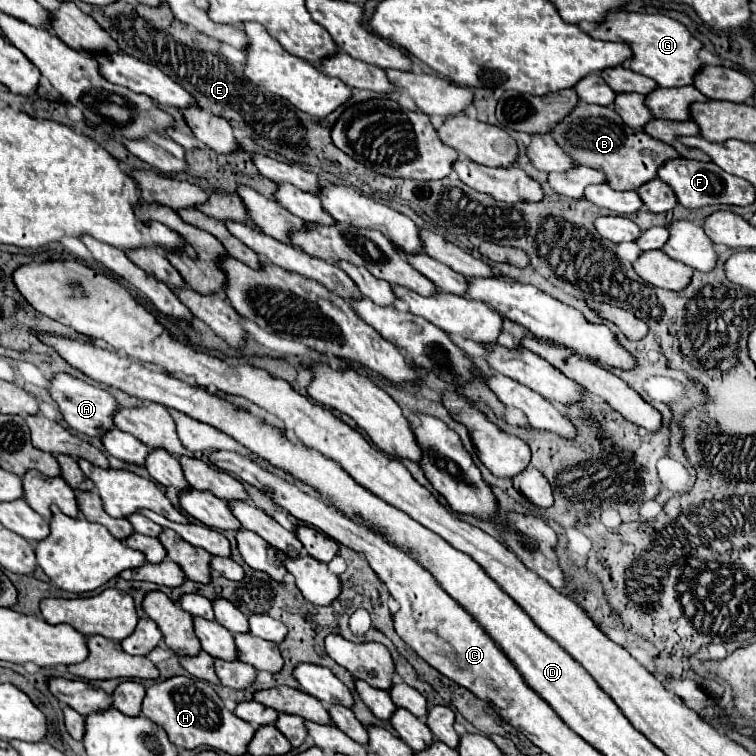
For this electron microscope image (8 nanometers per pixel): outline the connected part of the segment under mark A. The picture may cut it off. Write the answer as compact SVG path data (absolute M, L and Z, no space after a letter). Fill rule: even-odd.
M59 372L59 374L55 374L55 376L49 380L47 392L49 392L49 396L57 402L57 406L59 406L59 410L61 410L65 422L67 422L73 430L83 432L83 434L89 434L89 436L97 436L97 434L101 434L101 430L113 428L111 414L113 414L113 410L117 410L119 406L117 406L115 398L113 398L107 390L103 390L101 386L97 386L97 384L87 384L87 382L79 380L79 378L73 378L73 376L65 374L65 372Z

